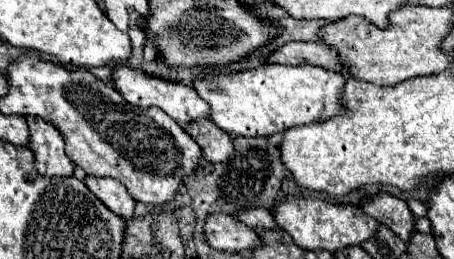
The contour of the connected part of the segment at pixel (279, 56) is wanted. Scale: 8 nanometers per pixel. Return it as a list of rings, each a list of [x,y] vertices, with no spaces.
[[[289,41],[281,49],[269,55],[273,63],[289,63],[289,65],[319,65],[343,73],[343,65],[333,49],[327,49],[323,43],[305,43],[305,41]]]

